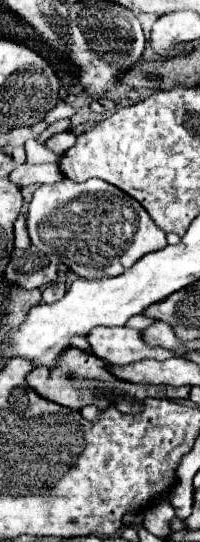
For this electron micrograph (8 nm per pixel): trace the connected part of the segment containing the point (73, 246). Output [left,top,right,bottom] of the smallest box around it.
[28,178,166,278]

